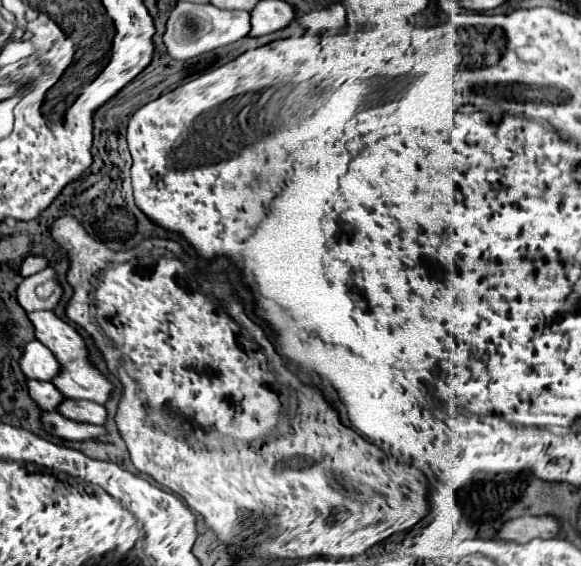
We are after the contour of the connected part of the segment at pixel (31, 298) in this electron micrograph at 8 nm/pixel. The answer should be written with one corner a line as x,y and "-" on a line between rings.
45,268
33,276
27,276
17,288
19,304
31,312
33,310
55,310
63,298
63,286
57,280
53,268

